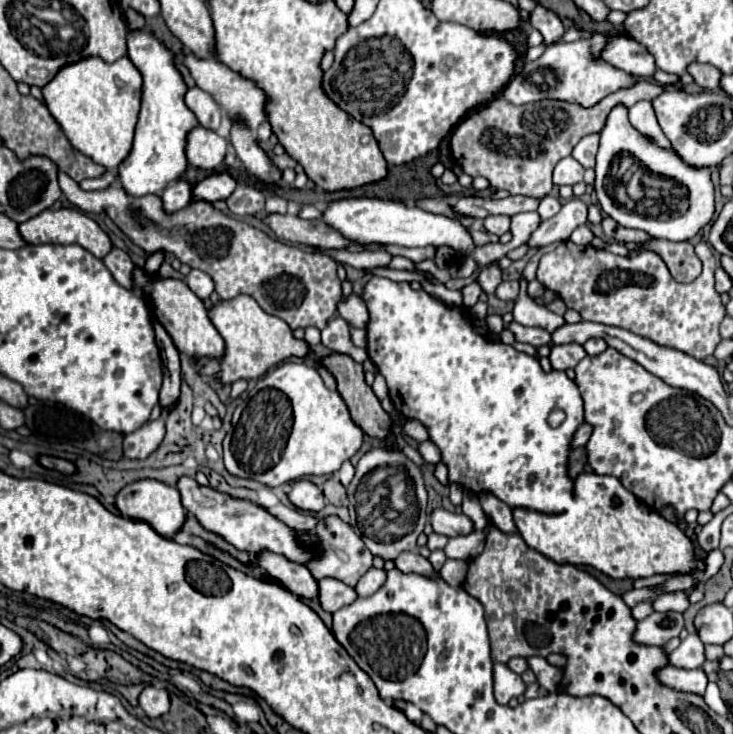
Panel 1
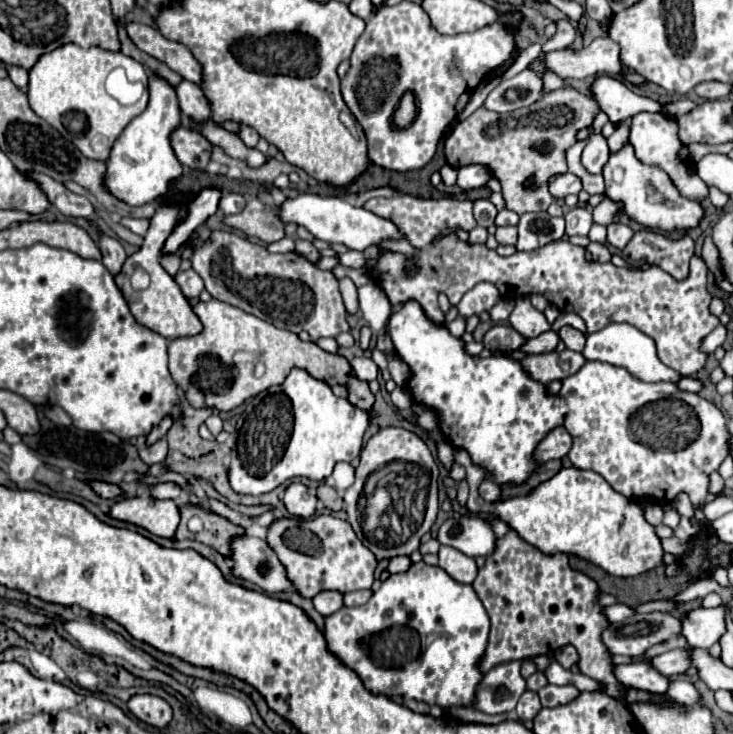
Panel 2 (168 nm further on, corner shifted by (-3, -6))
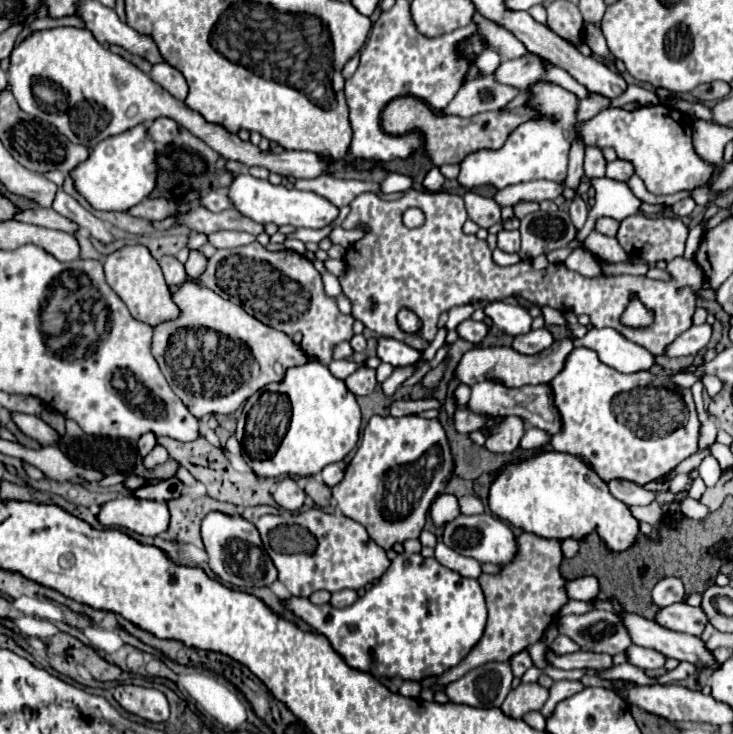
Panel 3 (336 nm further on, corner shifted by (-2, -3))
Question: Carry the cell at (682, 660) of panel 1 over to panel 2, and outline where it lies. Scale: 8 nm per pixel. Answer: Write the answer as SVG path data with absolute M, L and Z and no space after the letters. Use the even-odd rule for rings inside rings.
M683 647L683 649L673 649L673 651L667 651L663 655L657 655L653 657L653 667L667 675L667 677L675 677L675 675L681 675L685 673L691 663L689 663L689 651L693 651L693 647Z

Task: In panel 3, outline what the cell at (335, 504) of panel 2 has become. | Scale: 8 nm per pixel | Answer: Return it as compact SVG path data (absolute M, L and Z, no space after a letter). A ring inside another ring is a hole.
M310 476L304 492L306 492L318 506L322 506L322 508L326 508L326 506L330 504L330 498L332 498L330 488L328 488L322 480L318 480L318 478L312 478L312 476Z

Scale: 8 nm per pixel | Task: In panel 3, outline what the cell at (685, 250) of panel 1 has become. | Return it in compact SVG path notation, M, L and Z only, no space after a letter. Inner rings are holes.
M634 214L620 222L616 240L620 242L620 246L626 250L626 254L630 258L644 260L644 262L652 264L652 262L660 262L660 260L668 262L678 256L684 256L686 236L688 236L688 228L678 218L666 218L666 216L646 218L642 214Z

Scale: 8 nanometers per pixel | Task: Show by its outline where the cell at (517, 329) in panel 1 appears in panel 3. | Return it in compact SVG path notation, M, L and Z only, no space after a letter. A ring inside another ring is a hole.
M468 318L468 320L464 320L464 322L460 322L456 326L456 332L458 332L458 336L462 340L468 340L472 344L478 344L478 342L482 342L486 338L488 326L484 322L476 322L476 320L470 320Z

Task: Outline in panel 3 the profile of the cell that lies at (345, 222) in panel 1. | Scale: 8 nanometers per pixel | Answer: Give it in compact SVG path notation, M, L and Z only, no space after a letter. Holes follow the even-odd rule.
M234 174L234 180L228 188L228 200L232 200L234 210L238 210L242 216L246 216L254 222L260 222L260 224L274 222L276 226L290 224L294 228L300 228L300 226L324 228L338 216L338 208L314 192L302 192L298 188L288 190L282 184L274 186L268 180L254 178L250 174Z

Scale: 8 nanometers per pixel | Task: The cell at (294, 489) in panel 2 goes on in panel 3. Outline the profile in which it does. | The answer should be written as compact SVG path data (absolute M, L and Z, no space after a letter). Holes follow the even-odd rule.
M286 478L286 480L278 482L272 498L276 500L278 506L282 506L282 508L286 508L286 510L290 510L290 512L296 512L296 510L302 508L306 494L304 494L304 490L296 484L296 480Z

